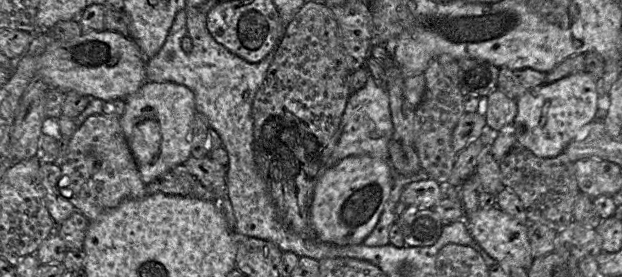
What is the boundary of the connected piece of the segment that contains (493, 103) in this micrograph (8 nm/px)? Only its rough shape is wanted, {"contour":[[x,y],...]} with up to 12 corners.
{"contour":[[496,89],[480,98],[477,112],[488,127],[512,126],[516,99]]}

